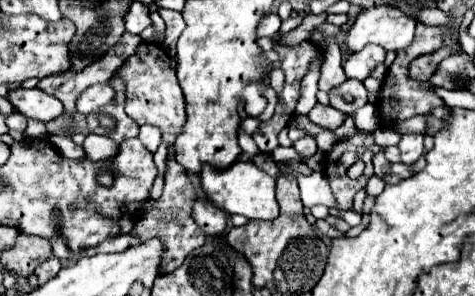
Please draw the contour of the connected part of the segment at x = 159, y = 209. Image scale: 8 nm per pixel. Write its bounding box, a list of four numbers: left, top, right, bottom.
[134,160,206,272]

